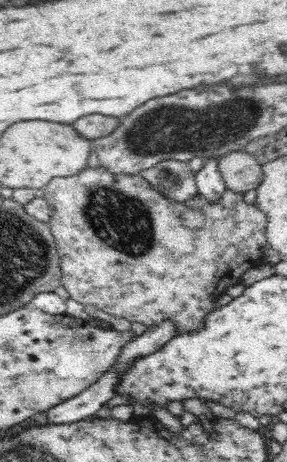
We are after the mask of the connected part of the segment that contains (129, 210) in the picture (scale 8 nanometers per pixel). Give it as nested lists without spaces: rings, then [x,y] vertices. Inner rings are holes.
[[[86,167],[84,171],[79,172],[74,176],[55,177],[50,180],[47,185],[41,188],[44,192],[43,199],[50,206],[50,221],[49,227],[56,239],[56,246],[60,255],[60,266],[62,271],[62,286],[69,292],[72,300],[76,300],[82,305],[93,304],[96,308],[110,313],[116,318],[126,318],[130,322],[139,322],[147,328],[155,327],[162,321],[169,320],[174,323],[176,332],[174,336],[180,333],[193,333],[196,330],[202,330],[205,327],[205,320],[208,313],[216,309],[216,301],[223,295],[230,286],[242,283],[242,276],[250,268],[259,266],[264,260],[264,251],[269,249],[269,242],[267,241],[267,224],[268,215],[260,211],[255,203],[249,203],[244,199],[244,193],[234,192],[226,189],[222,195],[216,199],[204,198],[199,192],[196,196],[184,201],[176,202],[164,196],[159,189],[154,188],[144,177],[140,174],[136,175],[114,175],[104,167],[89,168]],[[189,209],[200,209],[206,217],[205,225],[201,229],[188,229],[182,225],[182,214]]]

